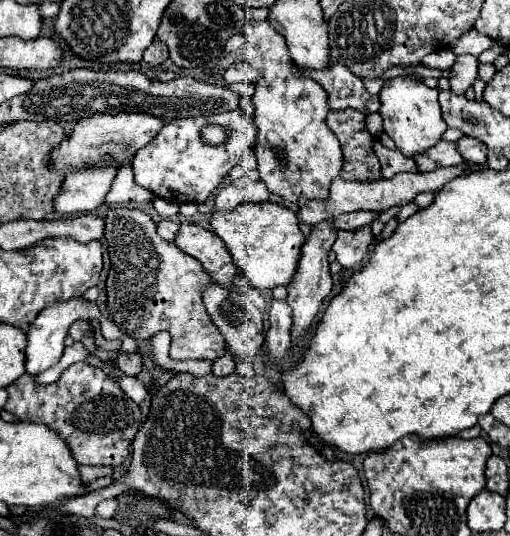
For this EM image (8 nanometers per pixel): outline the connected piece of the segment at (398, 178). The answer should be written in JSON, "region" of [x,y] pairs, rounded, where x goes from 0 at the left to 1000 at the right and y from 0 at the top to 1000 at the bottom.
{"region":[[[902,308],[902,312],[890,312],[890,315],[851,315],[843,323],[780,323],[769,334],[745,334],[745,338],[733,338],[733,341],[675,338],[669,330],[661,330],[651,338],[643,375],[608,375],[608,371],[596,371],[596,368],[584,375],[584,409],[600,420],[620,420],[624,412],[635,412],[647,401],[659,405],[659,401],[690,397],[690,394],[757,394],[773,382],[796,382],[827,356],[867,353],[871,341],[906,326],[914,319],[914,312],[918,308]]]}

